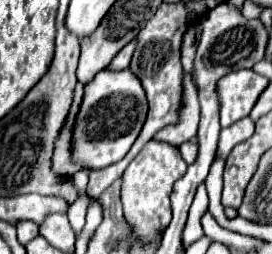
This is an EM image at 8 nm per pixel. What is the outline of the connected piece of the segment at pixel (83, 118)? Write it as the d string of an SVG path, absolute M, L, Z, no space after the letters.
M100 70L86 86L76 122L72 128L70 158L84 170L106 168L124 158L146 120L148 104L140 80L130 70Z

